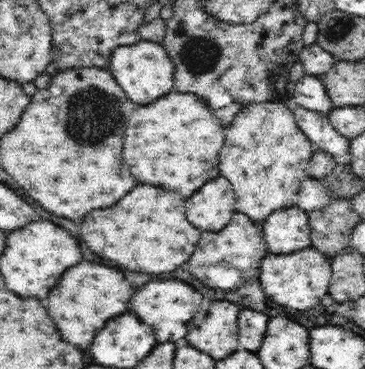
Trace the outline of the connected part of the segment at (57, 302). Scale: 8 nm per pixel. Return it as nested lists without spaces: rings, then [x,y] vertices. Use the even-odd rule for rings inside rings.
[[[84,259],[78,265],[64,271],[58,285],[54,285],[52,293],[48,295],[48,313],[68,343],[86,349],[108,319],[128,311],[130,297],[132,285],[124,279],[122,273],[118,273],[112,267],[90,263]]]

